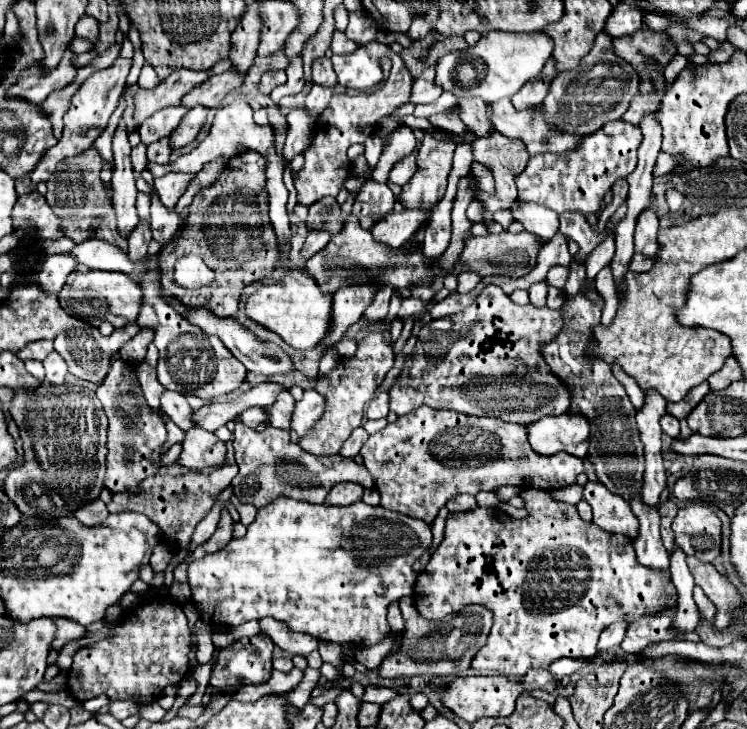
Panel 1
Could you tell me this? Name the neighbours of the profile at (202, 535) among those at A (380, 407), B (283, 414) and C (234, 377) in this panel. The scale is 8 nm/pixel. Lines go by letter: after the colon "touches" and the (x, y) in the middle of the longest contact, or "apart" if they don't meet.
A: apart
B: apart
C: apart

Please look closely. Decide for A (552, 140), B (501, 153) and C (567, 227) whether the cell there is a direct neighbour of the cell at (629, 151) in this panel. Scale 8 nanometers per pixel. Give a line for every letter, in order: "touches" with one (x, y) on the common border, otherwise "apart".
A: touches (559, 153)
B: touches (519, 174)
C: touches (574, 211)

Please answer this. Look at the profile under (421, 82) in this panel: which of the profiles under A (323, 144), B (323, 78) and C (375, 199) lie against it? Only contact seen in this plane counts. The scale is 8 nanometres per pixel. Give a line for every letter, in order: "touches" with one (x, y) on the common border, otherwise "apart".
A: touches (410, 90)
B: apart
C: apart

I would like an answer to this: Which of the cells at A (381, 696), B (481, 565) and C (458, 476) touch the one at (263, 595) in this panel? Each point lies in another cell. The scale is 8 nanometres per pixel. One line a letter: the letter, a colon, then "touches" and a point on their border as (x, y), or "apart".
A: apart
B: touches (414, 585)
C: touches (406, 514)

